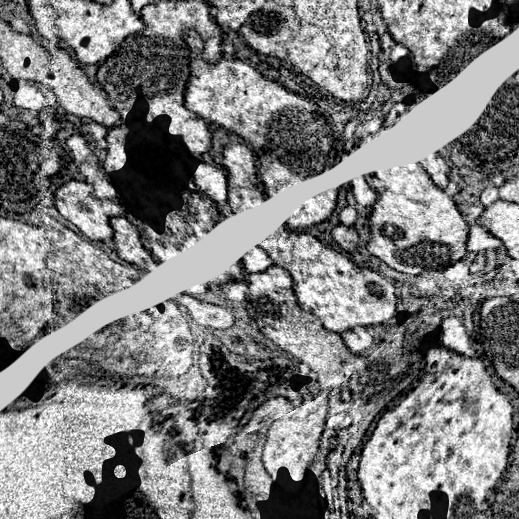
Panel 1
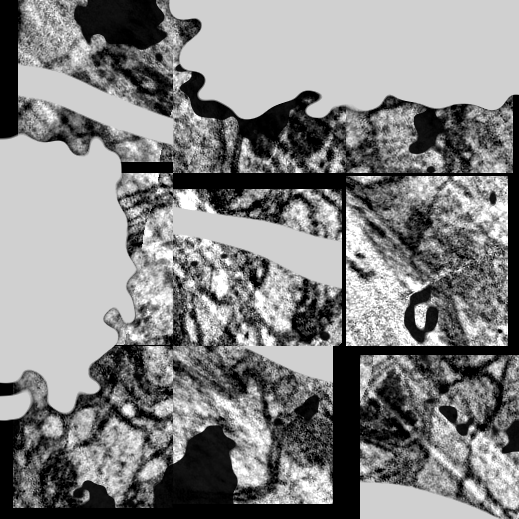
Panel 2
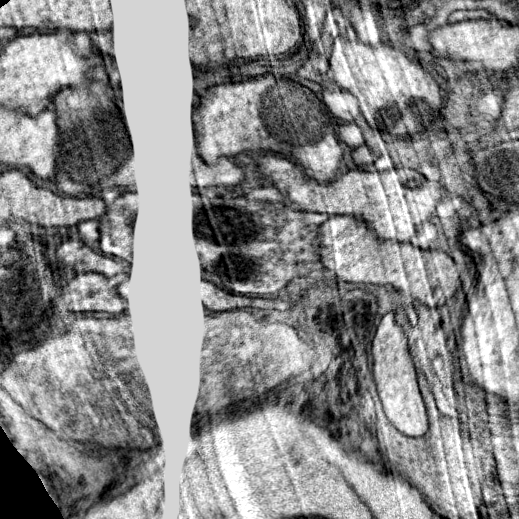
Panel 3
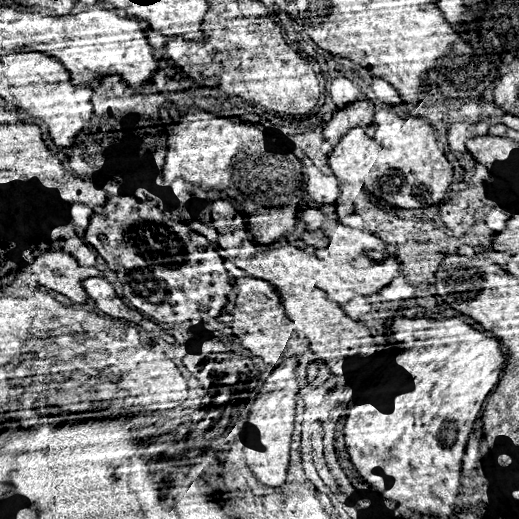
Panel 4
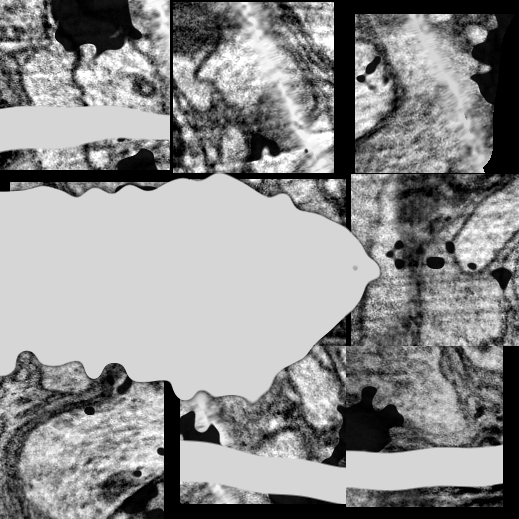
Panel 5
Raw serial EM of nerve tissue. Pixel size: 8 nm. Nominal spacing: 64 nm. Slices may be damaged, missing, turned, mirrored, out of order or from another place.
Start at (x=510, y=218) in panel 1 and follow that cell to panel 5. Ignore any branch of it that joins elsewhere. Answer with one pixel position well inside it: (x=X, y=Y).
(x=321, y=389)

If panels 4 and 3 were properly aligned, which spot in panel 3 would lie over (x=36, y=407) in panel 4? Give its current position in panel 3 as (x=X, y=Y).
(x=144, y=424)

